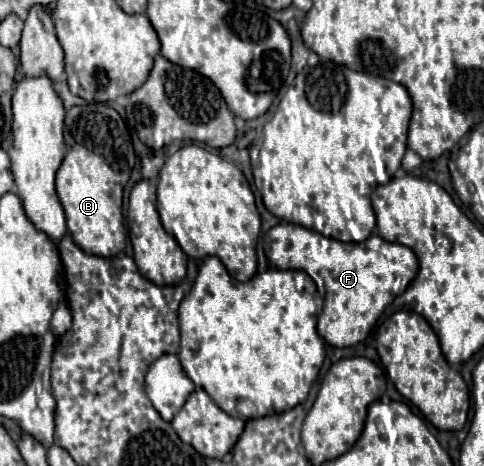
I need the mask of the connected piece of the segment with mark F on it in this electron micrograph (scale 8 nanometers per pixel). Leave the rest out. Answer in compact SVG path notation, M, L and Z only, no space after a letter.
M283 222L263 236L263 244L273 268L303 272L305 266L317 268L317 272L309 268L309 276L315 280L319 290L325 290L325 306L317 316L317 332L325 338L325 342L339 348L355 346L365 340L383 310L411 284L419 270L417 256L411 248L387 242L381 236L369 236L365 242L339 242L299 224Z

